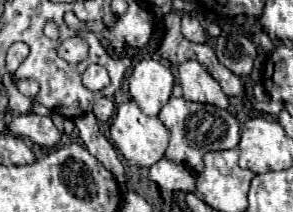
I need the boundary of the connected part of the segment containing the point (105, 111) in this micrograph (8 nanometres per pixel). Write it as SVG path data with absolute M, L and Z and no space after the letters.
M101 96L101 98L95 102L95 106L93 106L95 116L97 116L99 120L103 120L103 122L107 122L107 120L113 116L113 110L115 110L113 98L105 98L105 96Z

